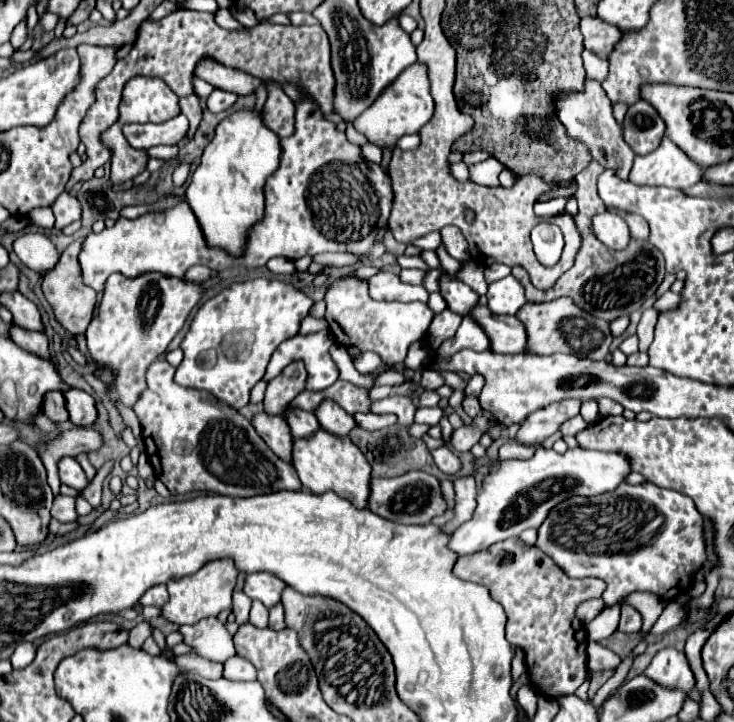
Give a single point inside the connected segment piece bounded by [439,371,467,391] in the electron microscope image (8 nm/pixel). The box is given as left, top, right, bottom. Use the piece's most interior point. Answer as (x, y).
(453, 380)

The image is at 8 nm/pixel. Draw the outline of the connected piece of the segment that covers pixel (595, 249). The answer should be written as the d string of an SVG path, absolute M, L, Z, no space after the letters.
M579 222L581 228L581 236L583 236L583 244L581 250L577 254L577 260L573 264L573 268L569 268L569 272L563 272L557 280L557 284L549 290L537 290L533 288L529 274L521 268L513 268L513 276L523 284L525 288L525 296L529 302L549 302L561 296L571 296L575 300L575 304L579 308L583 308L585 312L589 312L591 316L597 316L601 320L615 320L619 316L629 316L633 310L641 308L641 304L651 298L659 284L665 278L665 260L661 256L661 252L657 252L657 248L653 248L653 244L645 242L645 240L635 240L631 242L629 248L625 250L607 250L597 238L591 238L591 232L587 228L589 222Z

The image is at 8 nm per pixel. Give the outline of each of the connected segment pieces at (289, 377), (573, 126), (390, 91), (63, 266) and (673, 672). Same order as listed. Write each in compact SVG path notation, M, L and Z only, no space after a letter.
M291 362L279 376L275 376L265 392L265 412L281 414L281 410L291 404L291 400L305 390L307 370L301 362Z
M585 78L581 92L565 92L565 96L557 96L557 100L553 100L553 106L557 108L557 118L565 126L569 138L583 142L593 160L597 160L605 168L615 170L615 174L623 180L629 180L635 156L629 156L629 146L625 144L621 128L611 114L611 100L605 96L605 90L597 80Z
M413 64L407 70L401 72L401 76L385 88L385 92L379 96L373 106L369 106L359 118L355 118L353 128L361 132L371 144L379 148L395 148L395 142L411 132L419 132L421 126L425 126L433 116L433 98L429 92L429 78L423 64Z
M75 240L73 244L69 244L65 248L65 252L61 254L61 260L59 264L43 278L43 294L47 298L47 302L53 306L53 312L55 312L55 318L61 322L61 326L65 330L69 330L73 336L79 336L79 334L85 334L87 326L89 326L89 320L93 318L93 310L97 306L97 294L95 290L87 288L83 282L81 282L81 268L79 268L79 252L81 252L81 242L83 240Z
M671 646L655 654L653 662L645 670L645 676L649 676L651 680L655 680L665 688L679 688L685 694L689 694L695 686L695 678L687 664L685 652L679 652Z

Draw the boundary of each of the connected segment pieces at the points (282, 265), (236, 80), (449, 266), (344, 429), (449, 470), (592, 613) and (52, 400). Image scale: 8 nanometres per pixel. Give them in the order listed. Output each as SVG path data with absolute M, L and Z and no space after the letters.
M273 258L267 262L267 268L273 272L273 274L293 274L295 272L295 266L291 260L285 260L285 258Z
M215 60L201 62L201 66L197 68L197 74L203 80L207 80L209 84L213 84L215 88L225 90L225 92L233 92L237 96L247 96L259 86L259 80L255 80L253 76L239 72L239 70L231 70L227 66L221 66Z
M441 244L441 246L439 246L435 252L437 252L439 260L441 260L441 266L443 266L443 268L449 272L449 276L455 276L455 274L457 274L457 266L459 266L459 264L457 264L457 262L455 262L455 260L453 260L449 254L447 254L445 246Z
M325 398L317 410L315 410L315 416L321 424L321 428L325 428L327 432L331 434L337 434L337 436L347 436L353 426L355 426L355 420L351 414L347 414L337 402Z
M447 446L435 448L435 450L431 452L431 456L433 456L433 460L435 460L435 466L437 466L443 474L447 474L447 476L459 474L459 470L461 470L461 460L459 460Z
M591 598L591 600L585 600L579 608L577 608L577 618L581 620L581 622L591 622L599 612L601 612L601 608L603 608L605 604L603 604L603 600L601 598Z
M53 390L45 394L45 400L41 404L41 414L45 414L53 422L65 422L67 420L67 410L65 410L65 398L61 392Z

